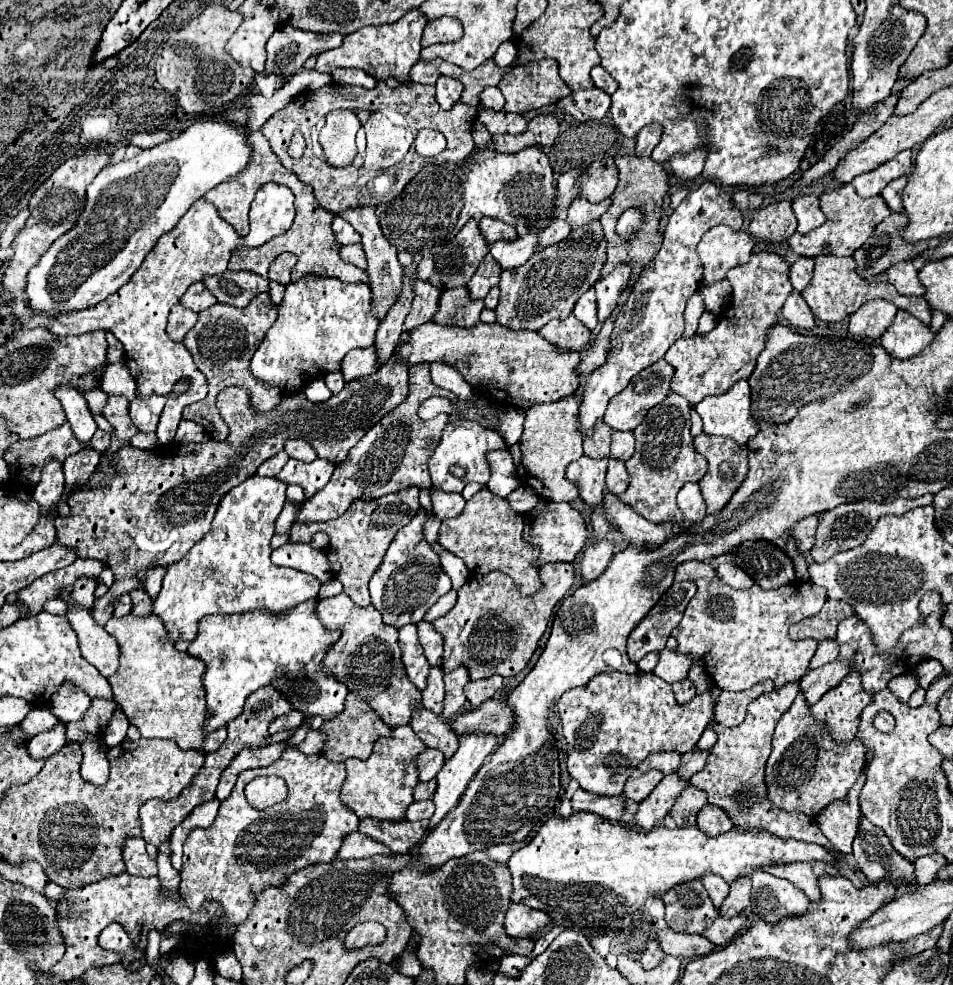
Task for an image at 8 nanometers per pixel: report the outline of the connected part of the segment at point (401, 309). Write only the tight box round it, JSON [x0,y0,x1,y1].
[376,275,412,365]

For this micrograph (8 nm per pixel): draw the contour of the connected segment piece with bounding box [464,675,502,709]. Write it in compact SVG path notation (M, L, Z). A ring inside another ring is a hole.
M492 675L488 679L480 679L480 681L470 681L466 687L464 687L464 693L466 693L466 699L470 701L470 705L476 709L480 707L484 701L492 699L494 693L500 689L502 685L502 677L500 675Z

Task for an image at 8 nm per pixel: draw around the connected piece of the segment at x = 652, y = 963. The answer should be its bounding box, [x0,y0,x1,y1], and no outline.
[640,939,666,969]

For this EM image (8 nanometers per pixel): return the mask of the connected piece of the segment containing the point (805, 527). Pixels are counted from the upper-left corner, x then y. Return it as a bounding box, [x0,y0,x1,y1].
[792,515,818,553]

